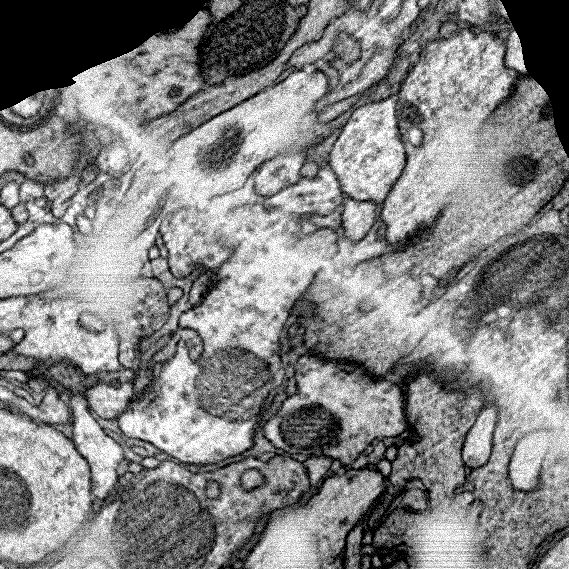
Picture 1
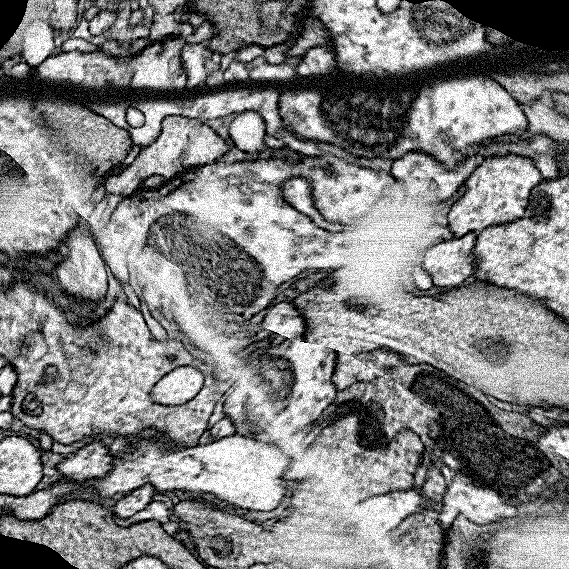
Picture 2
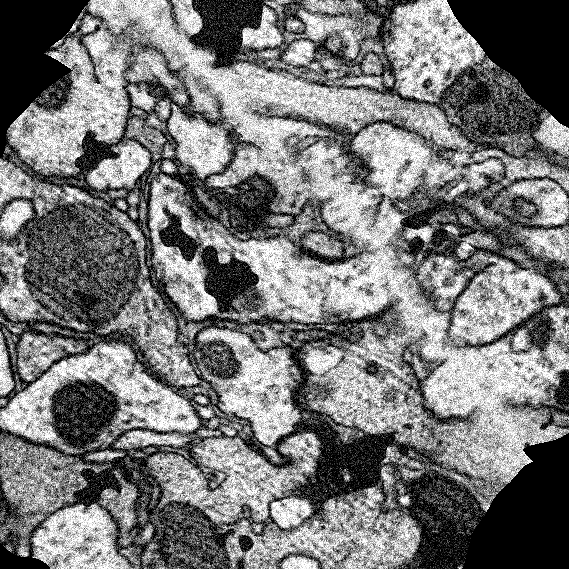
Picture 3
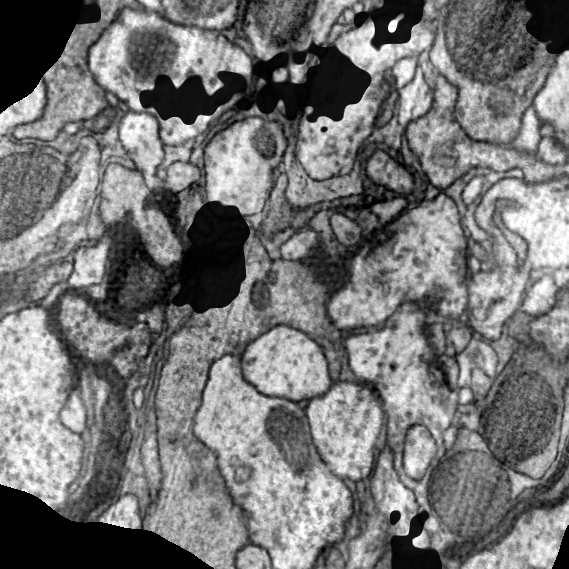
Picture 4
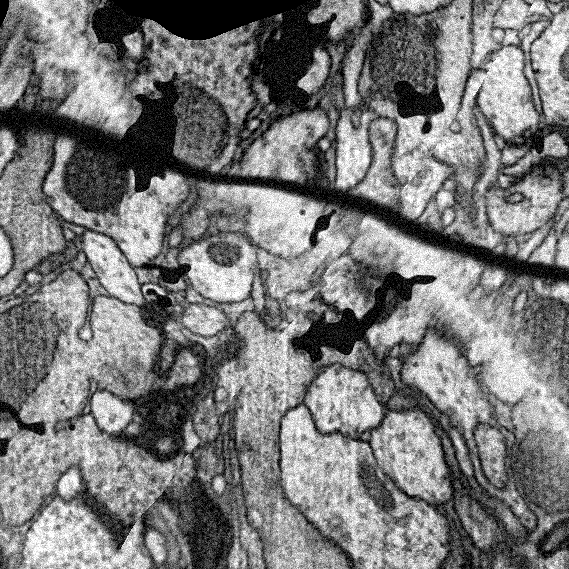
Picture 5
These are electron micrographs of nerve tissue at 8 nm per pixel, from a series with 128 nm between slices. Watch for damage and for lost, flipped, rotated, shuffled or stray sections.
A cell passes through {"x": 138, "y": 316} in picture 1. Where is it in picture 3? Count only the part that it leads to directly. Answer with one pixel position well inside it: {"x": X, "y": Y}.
{"x": 275, "y": 164}

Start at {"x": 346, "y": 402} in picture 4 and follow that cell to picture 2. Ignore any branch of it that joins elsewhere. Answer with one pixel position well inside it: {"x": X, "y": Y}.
{"x": 498, "y": 191}

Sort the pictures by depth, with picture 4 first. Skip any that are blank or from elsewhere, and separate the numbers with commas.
4, 5, 3, 1, 2

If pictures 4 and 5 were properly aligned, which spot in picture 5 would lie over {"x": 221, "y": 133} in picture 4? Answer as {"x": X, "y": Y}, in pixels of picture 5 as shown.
{"x": 180, "y": 243}

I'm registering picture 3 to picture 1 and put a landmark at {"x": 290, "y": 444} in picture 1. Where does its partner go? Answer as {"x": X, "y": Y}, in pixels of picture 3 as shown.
{"x": 203, "y": 363}

